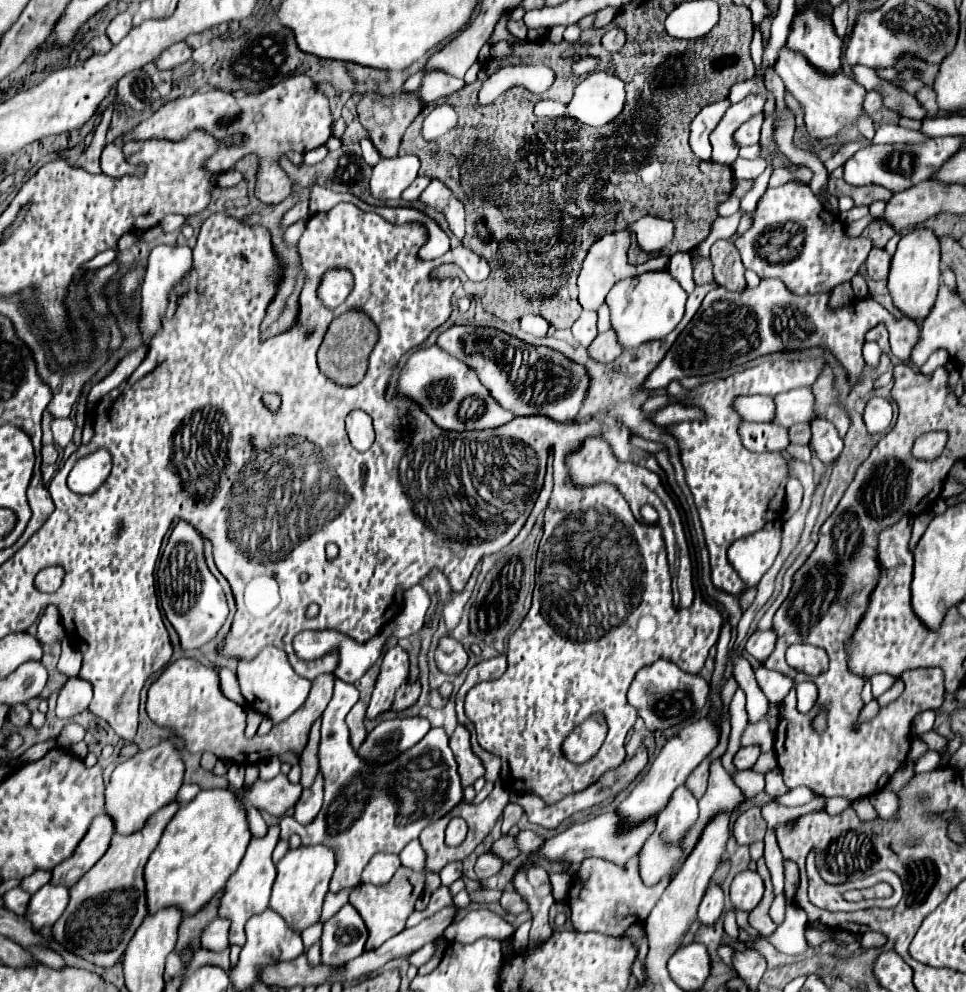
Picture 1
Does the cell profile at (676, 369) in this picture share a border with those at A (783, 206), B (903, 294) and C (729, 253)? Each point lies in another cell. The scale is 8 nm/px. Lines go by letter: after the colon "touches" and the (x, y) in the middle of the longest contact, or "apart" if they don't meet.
A: touches (790, 290)
B: touches (911, 317)
C: touches (731, 290)

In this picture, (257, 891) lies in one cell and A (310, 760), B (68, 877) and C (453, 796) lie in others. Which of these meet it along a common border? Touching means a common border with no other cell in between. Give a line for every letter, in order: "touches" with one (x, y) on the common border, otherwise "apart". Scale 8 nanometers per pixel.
A: apart
B: apart
C: touches (280, 831)

